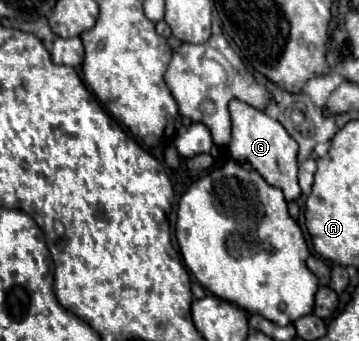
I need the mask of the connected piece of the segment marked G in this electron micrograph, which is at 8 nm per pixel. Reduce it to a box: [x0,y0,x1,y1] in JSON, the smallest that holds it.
[228,99,300,201]

